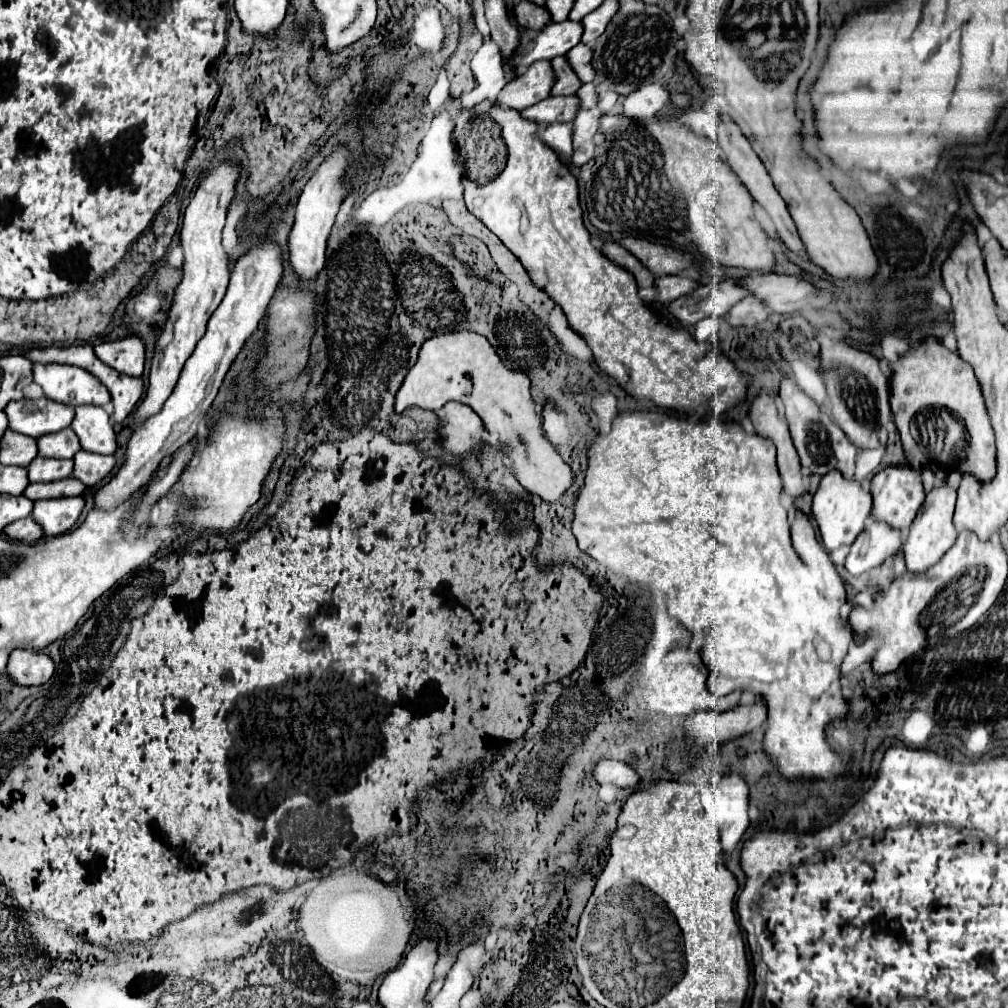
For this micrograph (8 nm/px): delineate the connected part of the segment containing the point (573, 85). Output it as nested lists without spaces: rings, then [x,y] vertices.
[[[566,57],[552,59],[552,67],[556,71],[556,85],[552,89],[552,95],[574,95],[580,89],[582,81],[574,73],[574,69],[570,69]]]

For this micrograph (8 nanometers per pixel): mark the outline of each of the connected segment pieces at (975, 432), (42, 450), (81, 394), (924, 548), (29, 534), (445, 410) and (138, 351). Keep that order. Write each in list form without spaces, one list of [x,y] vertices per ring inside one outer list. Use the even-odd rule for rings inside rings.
[[[928,337],[920,347],[910,349],[896,363],[892,363],[890,405],[910,465],[926,465],[924,447],[920,445],[920,429],[916,427],[916,413],[920,413],[920,409],[924,407],[944,407],[964,423],[966,435],[972,437],[972,465],[966,465],[964,473],[974,473],[980,481],[988,481],[990,477],[994,477],[994,431],[986,413],[980,385],[974,377],[974,369],[970,369],[970,365],[966,365],[966,361],[962,361],[956,353],[948,351],[936,337]]]
[[[68,427],[58,433],[48,433],[38,439],[38,455],[52,459],[72,459],[82,447],[78,445],[76,433]]]
[[[34,365],[34,381],[52,401],[78,405],[106,405],[110,393],[102,381],[80,367],[72,365]]]
[[[942,481],[940,487],[934,487],[932,491],[926,493],[926,501],[922,503],[922,509],[918,511],[918,517],[910,525],[908,539],[904,543],[904,555],[906,555],[906,567],[914,573],[926,571],[930,565],[936,565],[938,559],[954,545],[958,533],[952,523],[954,515],[954,501],[956,501],[956,491],[948,485],[948,481]]]
[[[26,517],[26,519],[20,519],[20,521],[14,521],[10,523],[4,533],[14,539],[14,541],[24,541],[24,543],[34,543],[38,539],[44,537],[42,533],[42,527],[32,519],[32,517]]]
[[[446,403],[440,411],[438,411],[438,417],[440,417],[440,433],[444,435],[444,447],[448,453],[452,455],[460,455],[464,457],[468,451],[478,451],[480,445],[482,445],[482,431],[484,431],[484,425],[480,421],[480,417],[466,405],[462,403]]]
[[[128,335],[120,341],[108,341],[94,345],[94,351],[102,363],[118,373],[140,377],[146,361],[146,345],[140,335]]]

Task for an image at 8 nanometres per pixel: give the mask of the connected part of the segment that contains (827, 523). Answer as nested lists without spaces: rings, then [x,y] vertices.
[[[832,469],[826,473],[826,477],[820,477],[820,485],[814,493],[812,503],[812,517],[818,523],[822,543],[828,551],[838,549],[842,543],[854,543],[854,539],[864,531],[864,521],[870,515],[872,509],[872,495],[862,487],[856,479],[846,479],[838,469]]]

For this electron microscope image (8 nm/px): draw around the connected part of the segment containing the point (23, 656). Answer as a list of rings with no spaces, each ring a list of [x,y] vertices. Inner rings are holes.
[[[16,649],[8,659],[8,675],[18,685],[44,685],[54,675],[54,661],[40,651]]]

